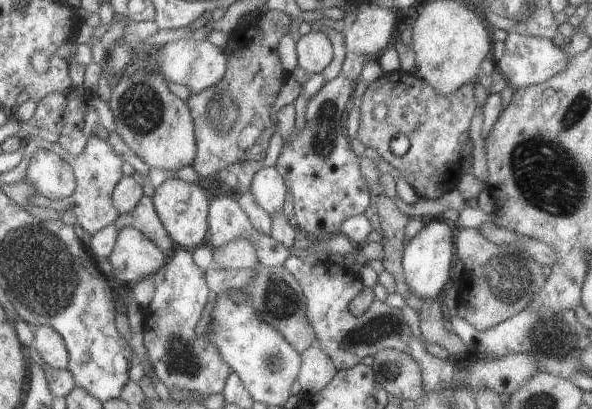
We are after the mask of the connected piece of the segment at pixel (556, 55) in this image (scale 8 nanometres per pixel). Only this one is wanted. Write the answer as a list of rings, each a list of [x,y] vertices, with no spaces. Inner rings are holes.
[[[507,32],[503,43],[503,55],[498,61],[493,62],[507,85],[513,89],[547,81],[561,72],[568,64],[568,57],[571,57],[571,52],[566,47],[562,50],[549,38],[541,36],[524,36],[515,32]]]

